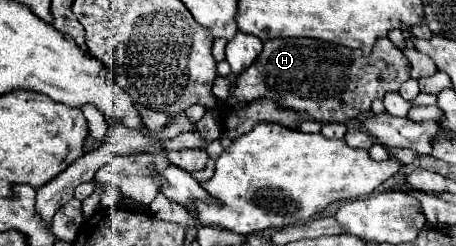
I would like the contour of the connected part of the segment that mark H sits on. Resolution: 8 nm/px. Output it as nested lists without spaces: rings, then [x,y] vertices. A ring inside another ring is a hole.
[[[380,37],[368,57],[364,57],[360,49],[350,49],[350,47],[316,41],[316,39],[272,39],[264,43],[264,51],[250,65],[250,69],[238,75],[236,87],[234,87],[234,99],[238,103],[244,103],[244,101],[248,103],[248,101],[266,97],[286,109],[304,111],[314,121],[320,121],[320,123],[346,123],[350,119],[356,119],[360,113],[370,111],[370,105],[374,99],[384,99],[388,91],[398,91],[400,85],[410,79],[408,69],[410,69],[408,59],[388,37]]]

